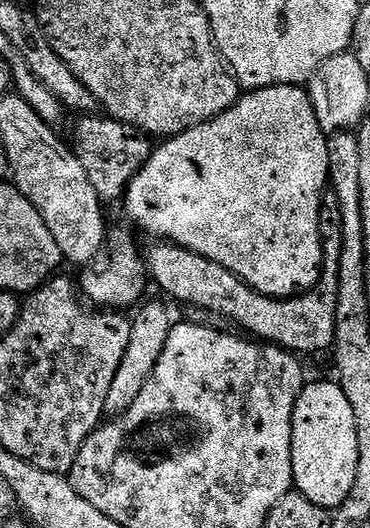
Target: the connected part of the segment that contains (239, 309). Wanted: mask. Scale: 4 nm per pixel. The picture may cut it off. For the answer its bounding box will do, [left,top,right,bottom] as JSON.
[145,192,343,355]

